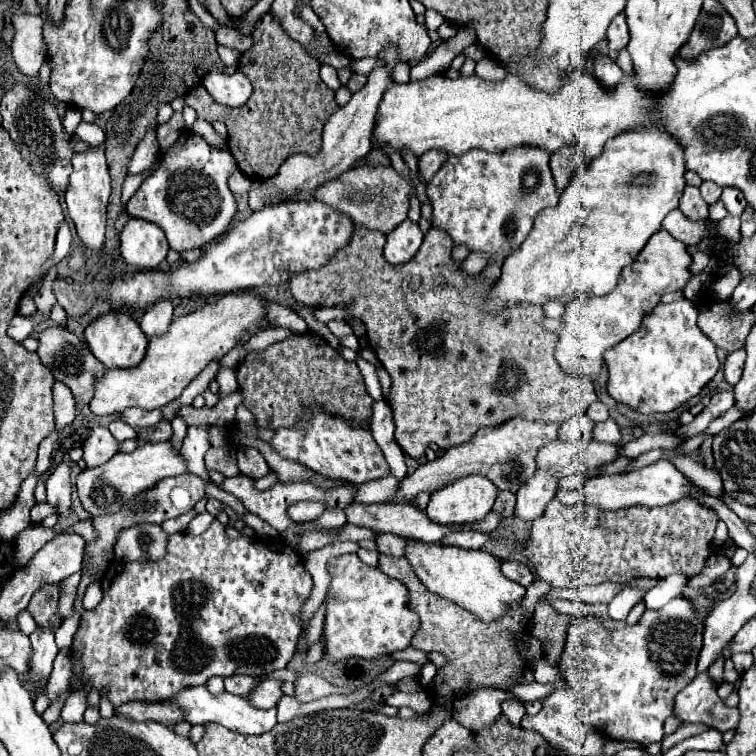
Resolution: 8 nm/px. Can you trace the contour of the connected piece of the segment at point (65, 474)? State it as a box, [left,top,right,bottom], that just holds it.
[47,462,71,516]

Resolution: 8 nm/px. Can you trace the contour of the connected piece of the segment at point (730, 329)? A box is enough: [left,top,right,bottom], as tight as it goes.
[697,295,755,352]

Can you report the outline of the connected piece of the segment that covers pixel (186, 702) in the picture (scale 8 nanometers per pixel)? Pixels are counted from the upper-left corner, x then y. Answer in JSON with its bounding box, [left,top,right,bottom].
[171,686,277,734]

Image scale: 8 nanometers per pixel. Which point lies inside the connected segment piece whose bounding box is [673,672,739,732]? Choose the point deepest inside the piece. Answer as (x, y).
(698, 704)

